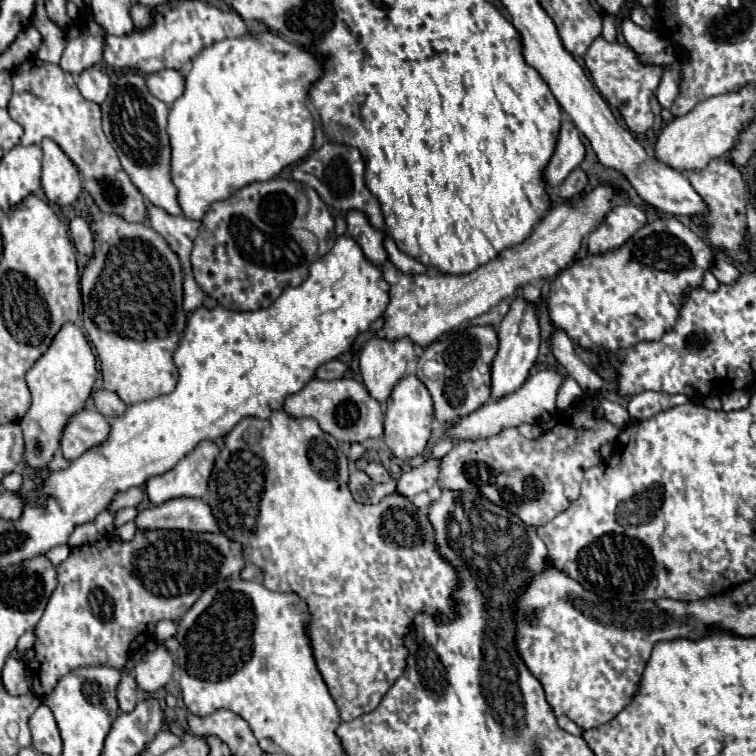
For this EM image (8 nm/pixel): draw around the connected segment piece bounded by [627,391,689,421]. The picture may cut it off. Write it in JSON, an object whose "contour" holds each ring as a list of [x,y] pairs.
{"contour":[[[643,391],[633,395],[633,399],[629,401],[629,415],[637,421],[641,419],[649,419],[653,415],[657,415],[659,411],[667,411],[671,407],[683,405],[687,403],[689,397],[687,395],[667,395],[667,393],[655,393],[655,391]]]}

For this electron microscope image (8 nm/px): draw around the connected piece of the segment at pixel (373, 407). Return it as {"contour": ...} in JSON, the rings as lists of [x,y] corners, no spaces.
{"contour":[[[311,379],[299,393],[287,397],[283,409],[291,417],[313,417],[317,419],[319,427],[333,435],[337,441],[345,443],[363,443],[371,437],[379,437],[383,433],[383,417],[379,401],[375,401],[367,387],[355,379],[333,379],[333,381],[319,381]]]}

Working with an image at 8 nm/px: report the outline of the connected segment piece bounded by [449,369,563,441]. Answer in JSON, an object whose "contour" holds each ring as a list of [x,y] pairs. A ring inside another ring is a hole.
{"contour":[[[543,369],[537,371],[535,375],[531,375],[525,385],[521,389],[517,389],[511,395],[501,397],[499,401],[493,403],[485,403],[481,409],[477,409],[475,413],[471,413],[469,417],[461,419],[459,423],[455,423],[455,427],[451,429],[449,437],[453,441],[461,441],[461,439],[485,439],[491,435],[497,435],[501,429],[505,427],[517,427],[521,423],[543,423],[547,421],[557,409],[555,409],[555,397],[557,391],[563,383],[563,373],[559,371],[551,371],[551,369]]]}

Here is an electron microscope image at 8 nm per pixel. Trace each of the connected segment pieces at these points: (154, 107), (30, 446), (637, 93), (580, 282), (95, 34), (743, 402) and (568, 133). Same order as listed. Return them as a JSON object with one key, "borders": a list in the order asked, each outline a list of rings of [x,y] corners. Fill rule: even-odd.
{"borders":[[[[125,73],[113,85],[109,99],[101,103],[101,111],[103,133],[117,151],[121,165],[135,187],[153,205],[165,209],[171,215],[179,215],[181,207],[177,203],[177,189],[171,181],[171,147],[165,131],[169,107],[149,93],[141,73]]],[[[75,323],[63,325],[63,329],[59,329],[59,333],[55,335],[55,341],[51,341],[47,351],[35,361],[35,365],[25,375],[27,387],[31,391],[31,407],[19,421],[19,425],[25,435],[23,461],[29,467],[41,469],[49,465],[53,455],[59,451],[59,441],[67,417],[85,407],[85,401],[91,395],[95,379],[97,379],[95,355],[83,331]]],[[[597,37],[585,53],[585,65],[593,77],[595,87],[607,99],[611,107],[617,107],[625,123],[633,133],[643,133],[653,125],[653,113],[649,107],[651,95],[655,95],[661,81],[661,67],[645,65],[639,61],[635,51],[621,43],[609,43],[603,37]]],[[[657,219],[647,223],[635,237],[627,239],[619,249],[611,249],[611,253],[601,255],[585,255],[583,259],[575,259],[565,271],[561,271],[553,283],[547,299],[549,319],[555,331],[565,331],[571,341],[575,341],[585,351],[611,351],[629,349],[637,343],[659,341],[667,331],[673,329],[679,309],[683,305],[683,293],[691,287],[699,287],[703,283],[703,273],[713,263],[713,251],[709,245],[693,233],[679,219]]],[[[89,7],[81,9],[79,19],[75,19],[67,31],[67,47],[61,57],[61,69],[73,75],[79,75],[87,67],[101,61],[103,51],[103,27],[93,19],[93,13]]],[[[731,391],[731,393],[723,393],[721,395],[725,411],[745,409],[749,405],[749,399],[751,399],[751,393],[745,393],[745,391]]],[[[563,121],[555,153],[543,171],[543,179],[545,179],[547,187],[557,187],[559,183],[563,183],[563,179],[575,167],[579,167],[583,157],[585,157],[585,147],[583,147],[581,139],[577,137],[575,125],[571,121]]]]}

